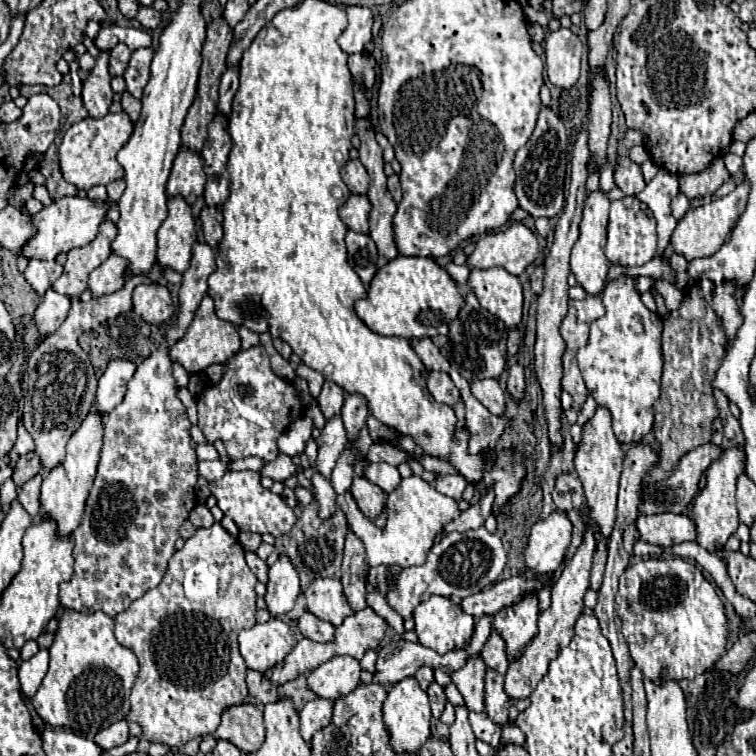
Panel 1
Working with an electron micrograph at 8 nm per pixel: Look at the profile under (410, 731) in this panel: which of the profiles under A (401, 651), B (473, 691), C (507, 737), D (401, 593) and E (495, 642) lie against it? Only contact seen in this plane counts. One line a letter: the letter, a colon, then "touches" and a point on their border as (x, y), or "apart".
A: touches (400, 680)
B: apart
C: apart
D: apart
E: apart

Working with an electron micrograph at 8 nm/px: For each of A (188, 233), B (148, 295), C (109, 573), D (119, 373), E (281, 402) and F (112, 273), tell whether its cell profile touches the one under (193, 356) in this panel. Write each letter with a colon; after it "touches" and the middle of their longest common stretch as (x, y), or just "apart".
A: apart
B: apart
C: touches (186, 328)
D: apart
E: touches (232, 355)
F: apart

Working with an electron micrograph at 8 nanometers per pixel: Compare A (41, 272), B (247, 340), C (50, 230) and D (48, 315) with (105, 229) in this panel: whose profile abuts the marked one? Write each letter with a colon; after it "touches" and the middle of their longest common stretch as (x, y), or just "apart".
A: touches (58, 277)
B: apart
C: touches (91, 240)
D: touches (61, 292)

